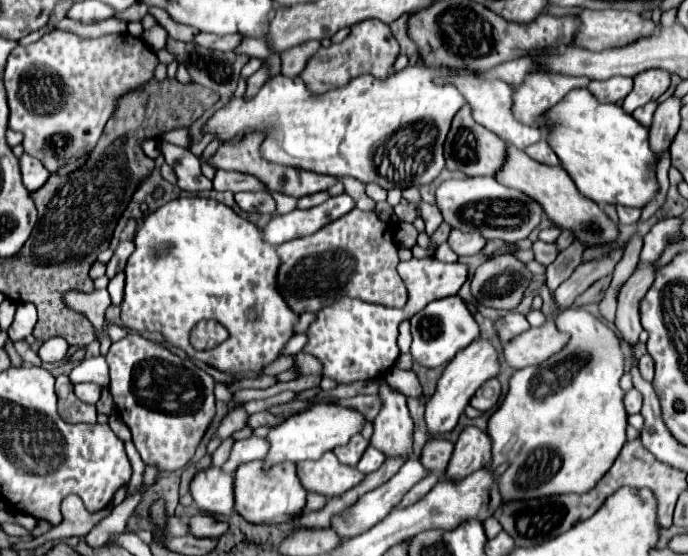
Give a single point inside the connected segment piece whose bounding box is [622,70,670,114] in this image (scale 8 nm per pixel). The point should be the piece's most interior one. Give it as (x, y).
(649, 85)

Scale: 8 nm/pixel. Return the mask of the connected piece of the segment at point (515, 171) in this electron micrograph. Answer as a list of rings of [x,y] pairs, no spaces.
[[[506,144],[504,166],[496,172],[494,178],[500,184],[504,184],[504,186],[518,188],[524,194],[528,194],[530,198],[536,198],[536,202],[540,202],[540,206],[544,206],[544,212],[548,214],[548,218],[558,228],[574,230],[576,238],[580,242],[584,242],[586,246],[606,244],[606,242],[610,242],[610,240],[614,240],[618,236],[618,226],[614,222],[610,222],[610,218],[602,212],[602,208],[596,202],[588,200],[586,196],[582,196],[576,190],[576,184],[572,182],[572,178],[566,174],[566,170],[562,166],[540,164],[540,162],[528,158],[528,154],[522,152],[522,150],[518,150],[516,146]]]

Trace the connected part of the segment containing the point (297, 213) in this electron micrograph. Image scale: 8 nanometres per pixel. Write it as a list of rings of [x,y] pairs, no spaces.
[[[340,194],[328,198],[324,204],[316,208],[292,210],[284,216],[276,216],[270,220],[270,224],[264,228],[264,240],[278,246],[282,242],[314,234],[326,224],[346,216],[352,208],[354,208],[352,198],[348,198],[348,194]]]

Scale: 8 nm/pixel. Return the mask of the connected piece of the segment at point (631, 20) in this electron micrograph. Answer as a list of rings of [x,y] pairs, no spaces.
[[[582,10],[576,14],[580,20],[580,28],[570,46],[586,48],[592,52],[602,52],[604,48],[618,48],[632,44],[640,38],[648,38],[654,34],[652,20],[644,20],[640,14],[632,12],[618,12],[618,10]]]

